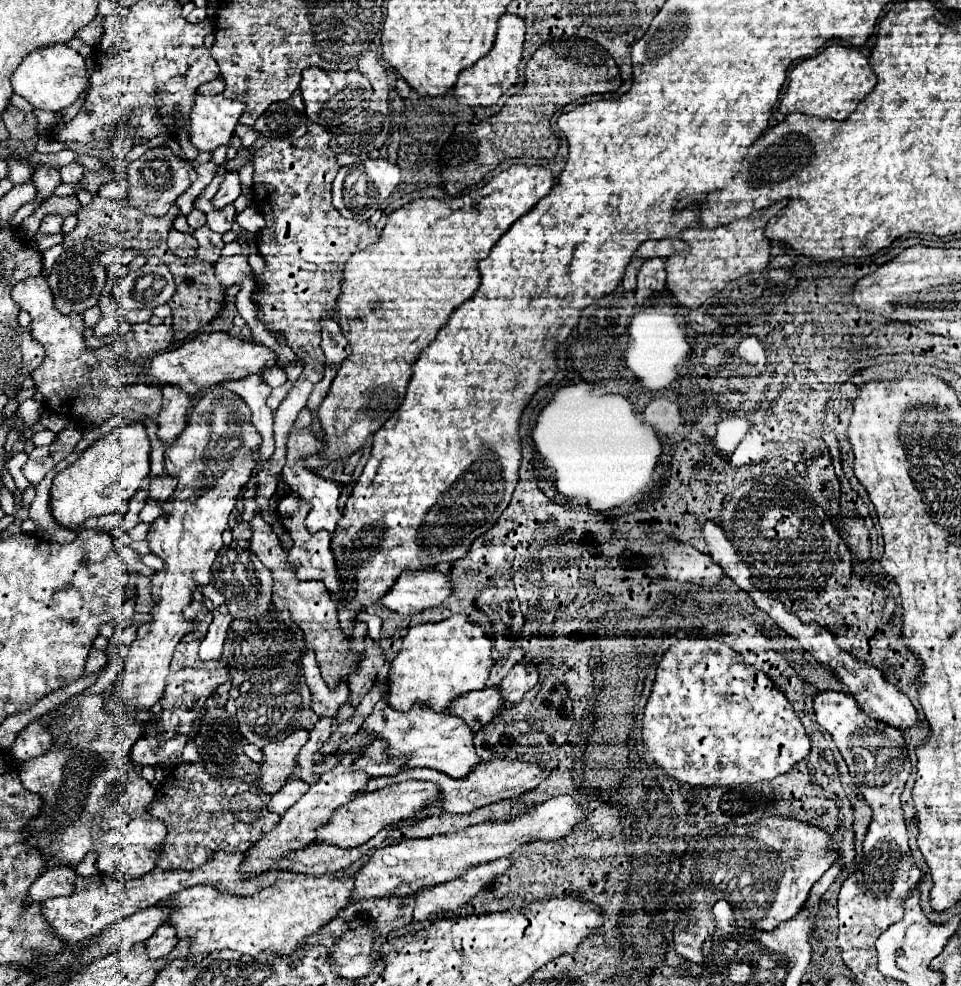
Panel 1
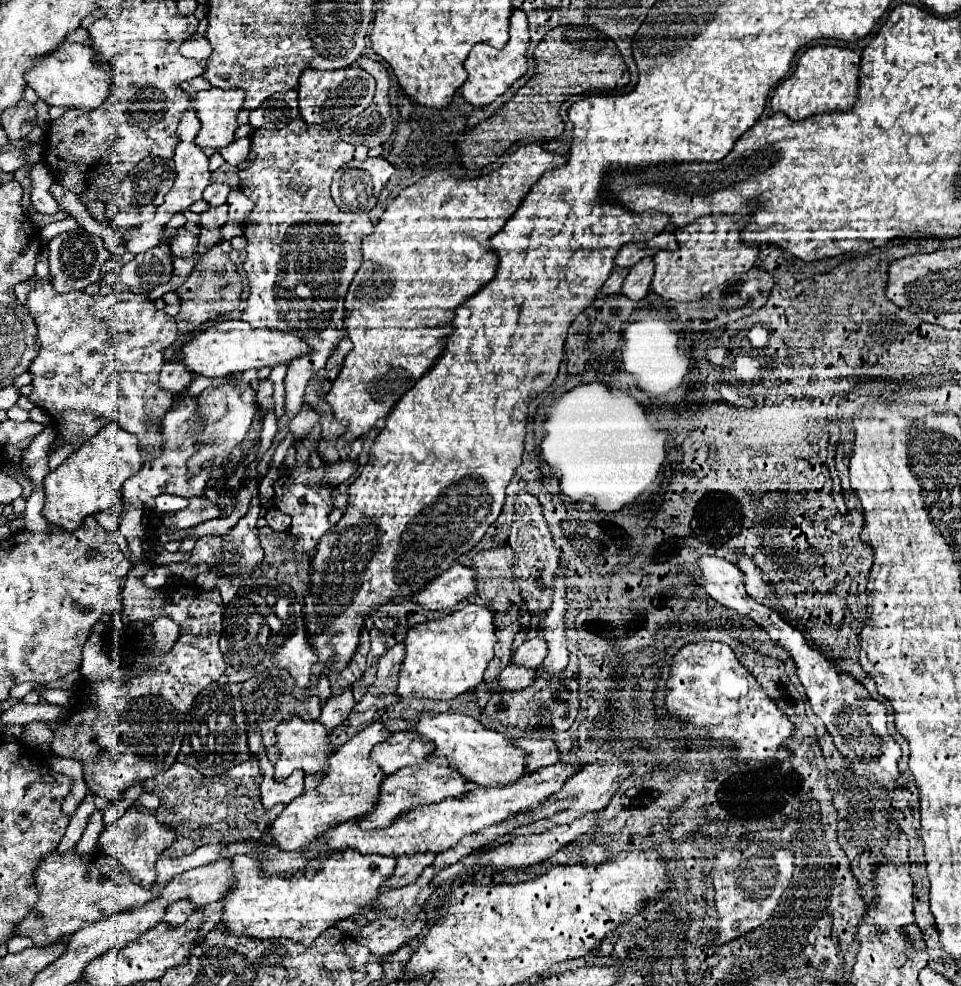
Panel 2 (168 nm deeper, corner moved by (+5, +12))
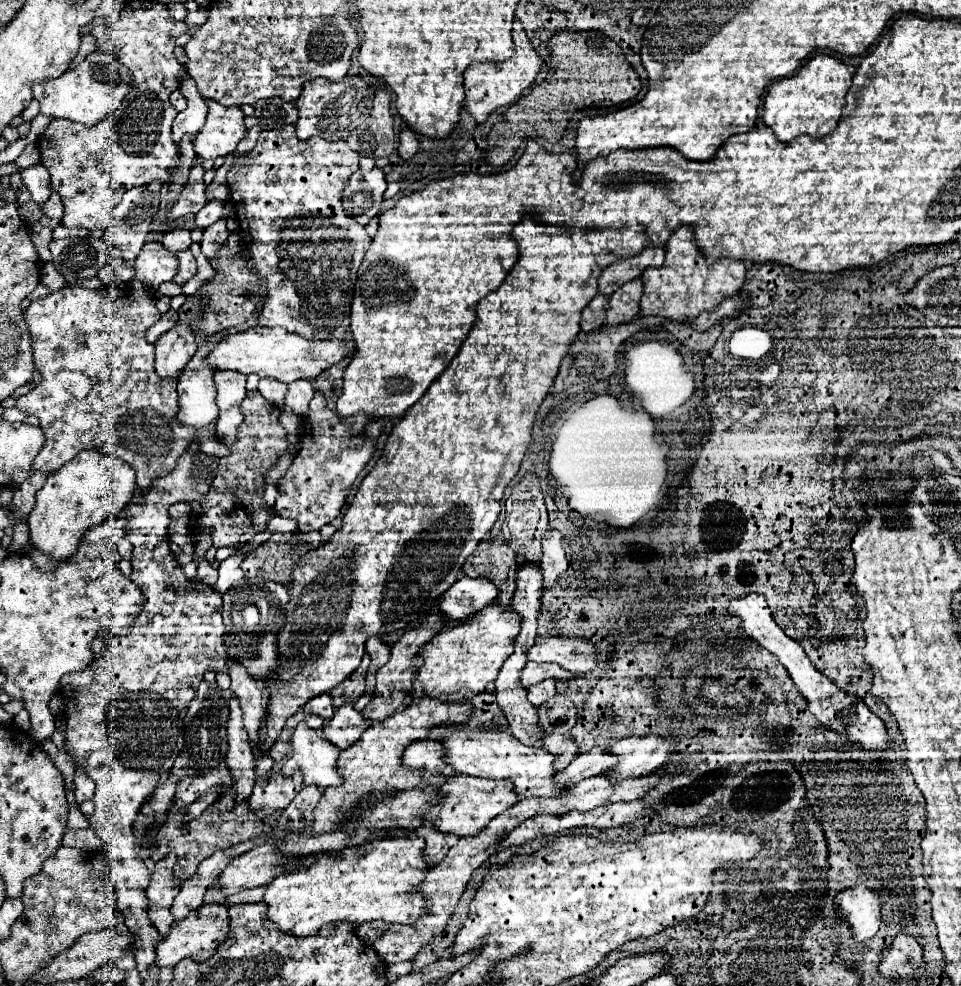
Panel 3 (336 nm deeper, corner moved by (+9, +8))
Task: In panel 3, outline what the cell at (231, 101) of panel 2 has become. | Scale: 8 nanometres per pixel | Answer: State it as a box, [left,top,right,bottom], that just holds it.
[194,100,246,158]

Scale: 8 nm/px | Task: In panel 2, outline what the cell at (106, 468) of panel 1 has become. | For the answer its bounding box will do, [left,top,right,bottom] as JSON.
[44,424,142,530]

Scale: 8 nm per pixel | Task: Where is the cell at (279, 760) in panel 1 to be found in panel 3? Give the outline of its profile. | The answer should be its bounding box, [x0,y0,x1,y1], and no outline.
[282,722,342,790]

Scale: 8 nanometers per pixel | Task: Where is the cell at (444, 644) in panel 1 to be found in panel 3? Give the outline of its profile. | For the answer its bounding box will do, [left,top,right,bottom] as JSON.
[412,604,520,702]

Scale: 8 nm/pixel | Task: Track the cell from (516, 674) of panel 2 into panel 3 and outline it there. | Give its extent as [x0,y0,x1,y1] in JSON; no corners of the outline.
[522,662,580,688]

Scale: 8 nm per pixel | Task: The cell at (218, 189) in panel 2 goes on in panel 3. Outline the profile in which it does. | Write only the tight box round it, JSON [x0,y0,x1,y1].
[196,200,224,230]

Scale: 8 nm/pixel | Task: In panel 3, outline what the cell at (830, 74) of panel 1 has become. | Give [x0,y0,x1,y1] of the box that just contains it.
[762,52,852,142]

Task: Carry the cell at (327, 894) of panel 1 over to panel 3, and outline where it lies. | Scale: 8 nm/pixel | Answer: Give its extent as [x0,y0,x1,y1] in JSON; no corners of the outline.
[264,834,432,936]

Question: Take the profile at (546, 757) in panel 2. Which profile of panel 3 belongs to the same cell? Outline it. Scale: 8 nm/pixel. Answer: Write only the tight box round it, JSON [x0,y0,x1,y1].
[544,734,578,770]

